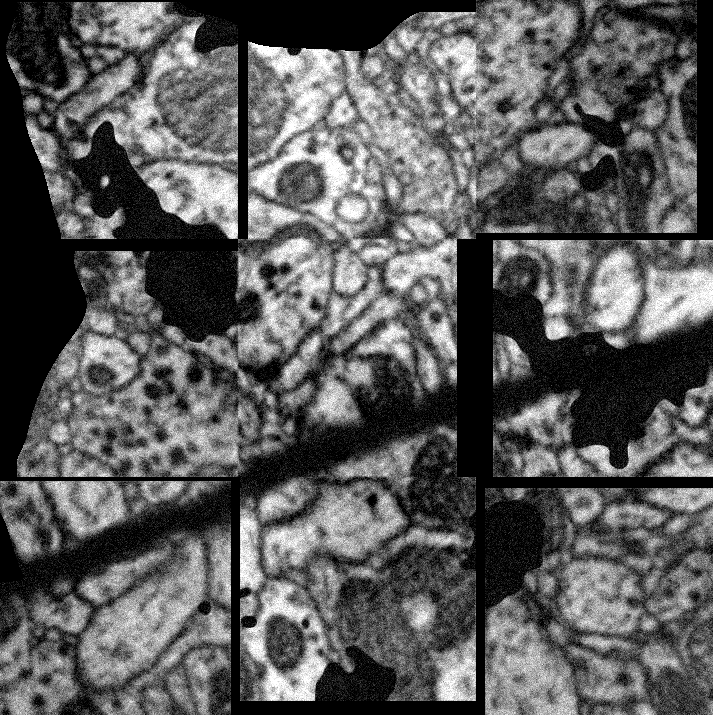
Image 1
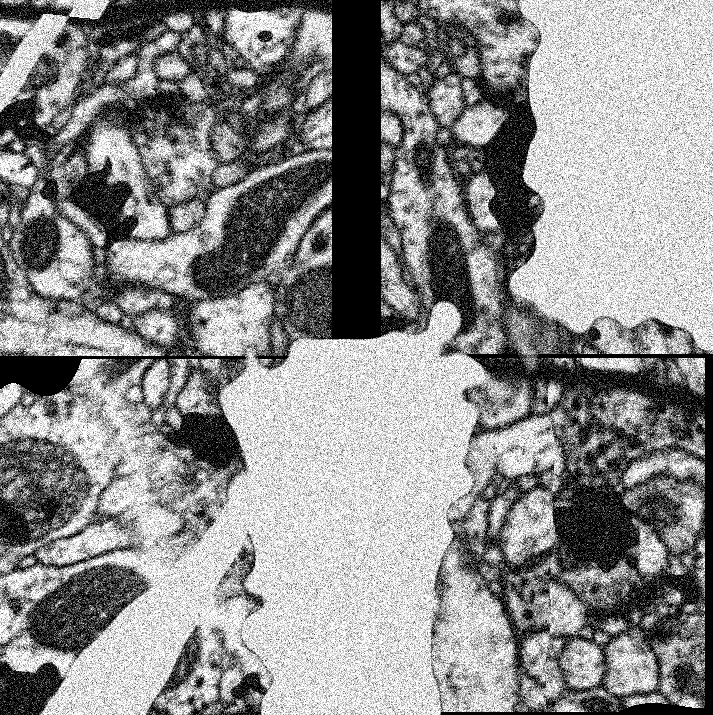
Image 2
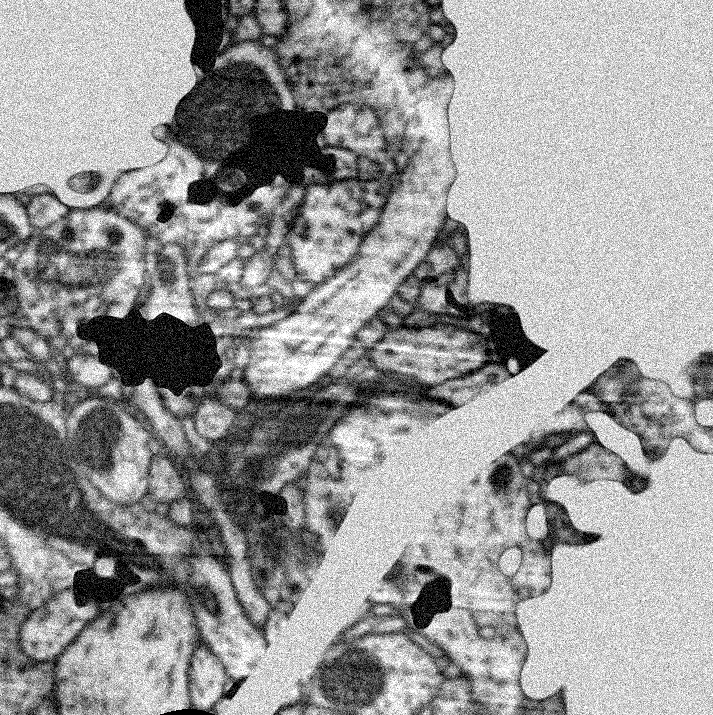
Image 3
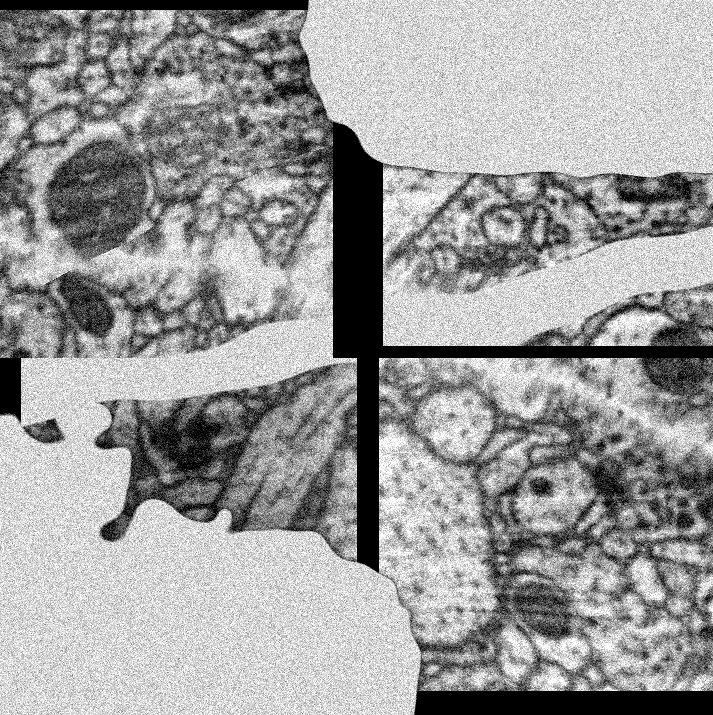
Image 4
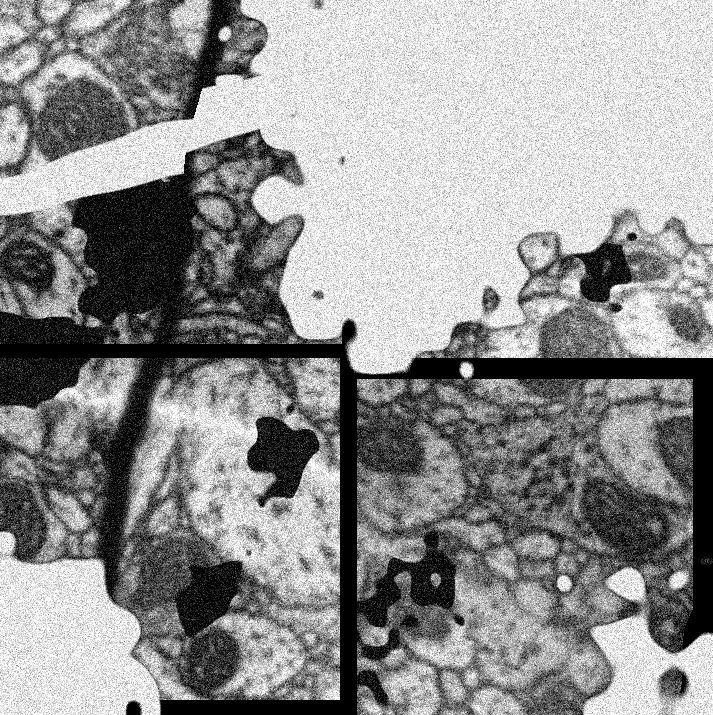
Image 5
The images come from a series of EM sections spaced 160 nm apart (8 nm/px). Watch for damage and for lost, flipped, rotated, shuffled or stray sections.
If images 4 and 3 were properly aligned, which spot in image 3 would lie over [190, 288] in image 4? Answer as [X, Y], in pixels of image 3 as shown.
[251, 237]

